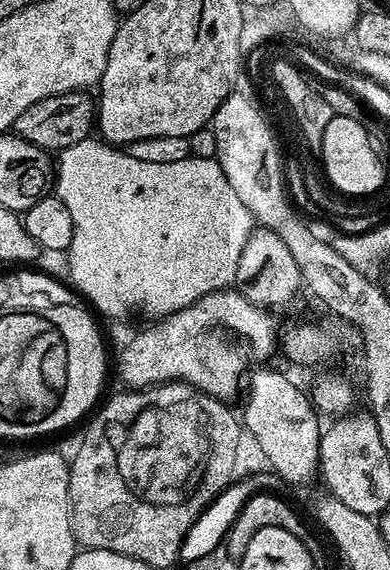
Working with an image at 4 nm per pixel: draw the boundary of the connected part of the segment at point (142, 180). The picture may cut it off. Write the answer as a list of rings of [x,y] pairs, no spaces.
[[[95,136],[83,138],[77,144],[58,151],[57,161],[53,166],[53,194],[54,197],[69,208],[69,216],[73,216],[73,240],[65,252],[67,270],[71,273],[70,285],[82,297],[87,297],[97,309],[109,317],[115,318],[126,310],[144,310],[154,316],[166,316],[209,296],[218,290],[226,290],[234,283],[237,276],[237,264],[241,260],[241,252],[245,248],[247,238],[253,229],[253,219],[249,208],[241,204],[237,192],[229,184],[225,172],[215,158],[196,158],[177,160],[174,164],[148,164],[146,160],[133,160],[126,149],[116,148]]]

